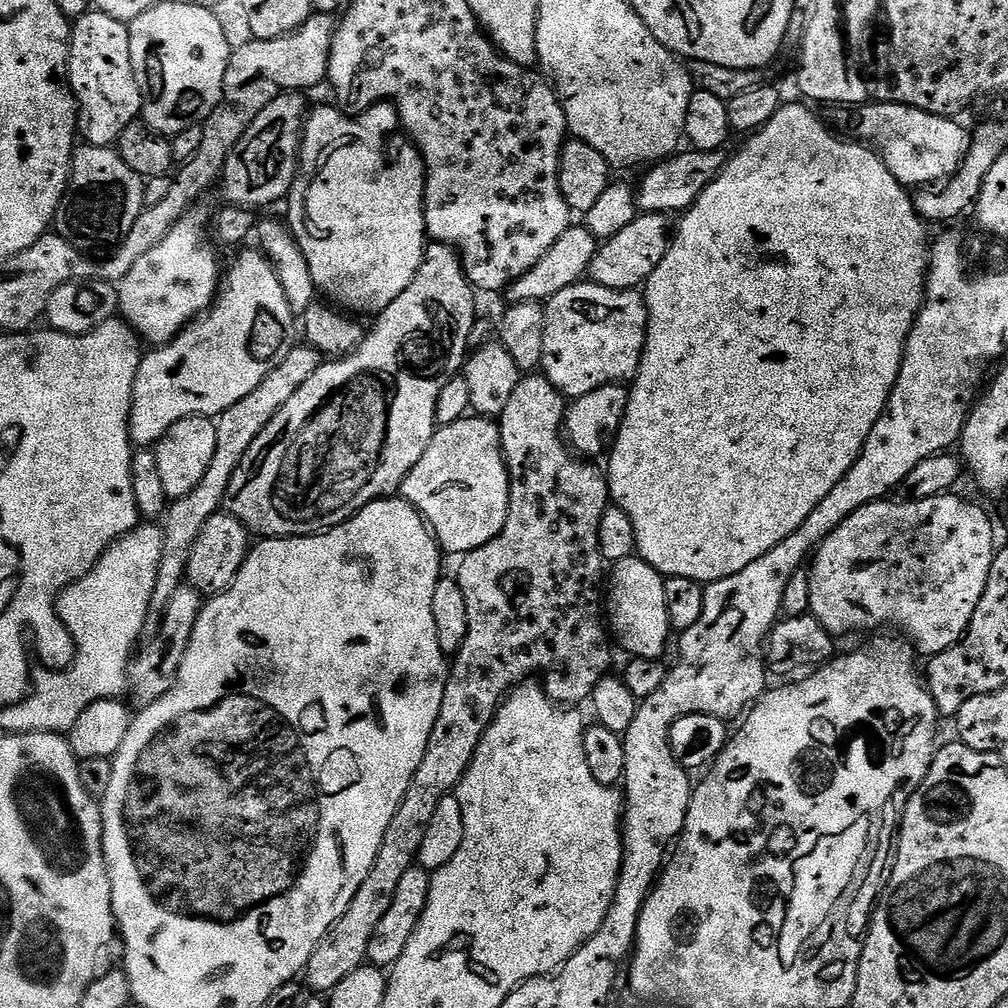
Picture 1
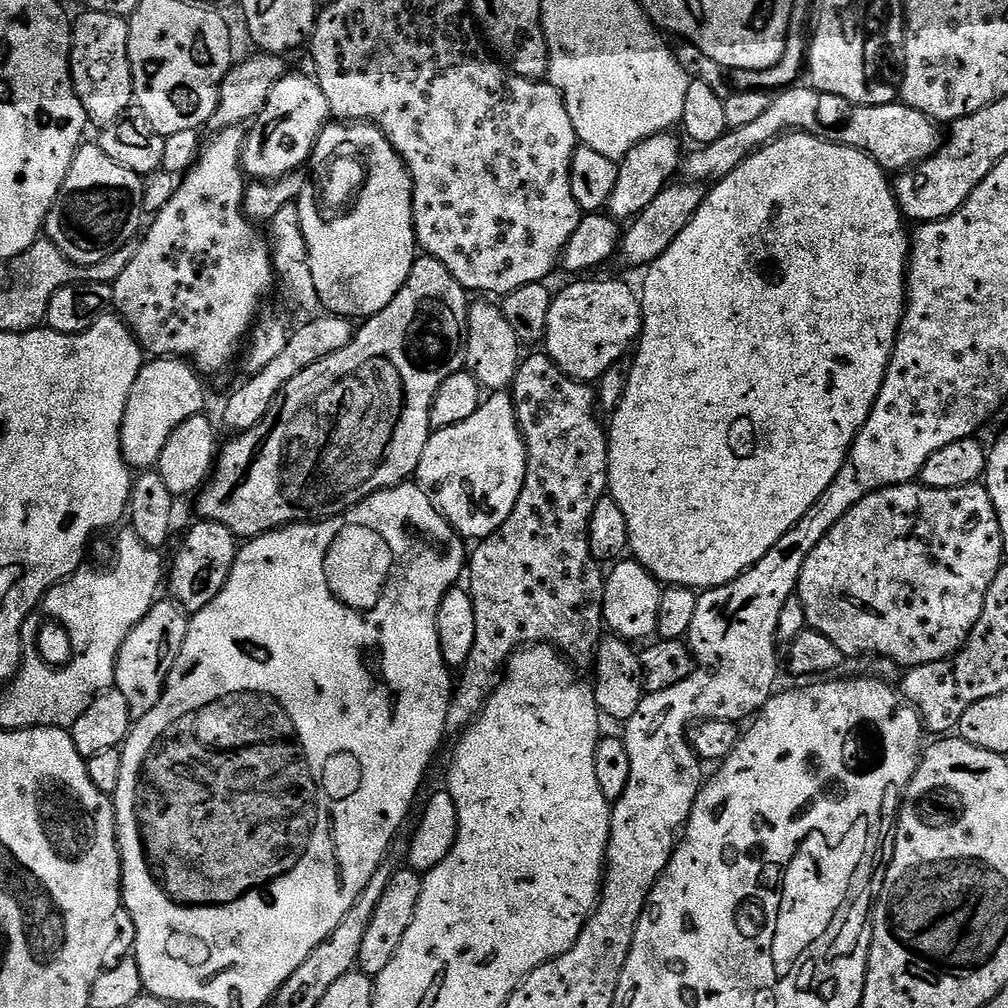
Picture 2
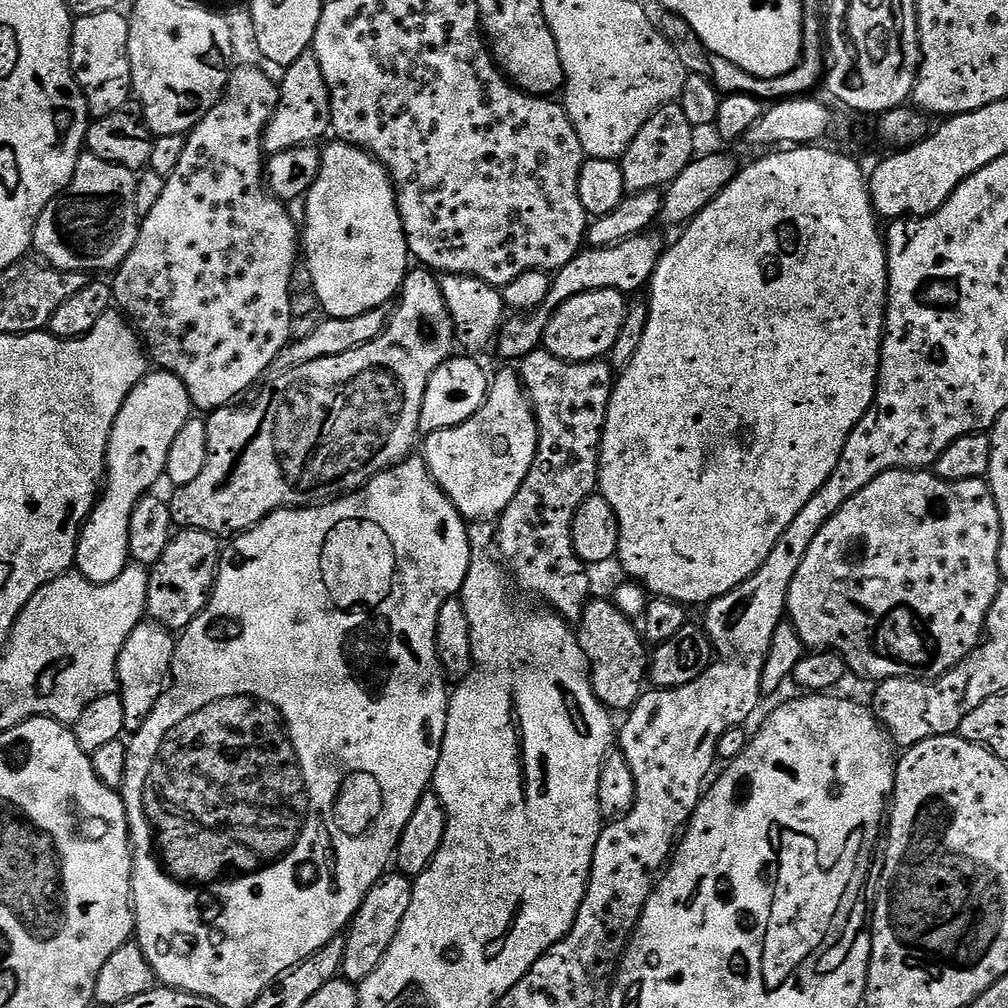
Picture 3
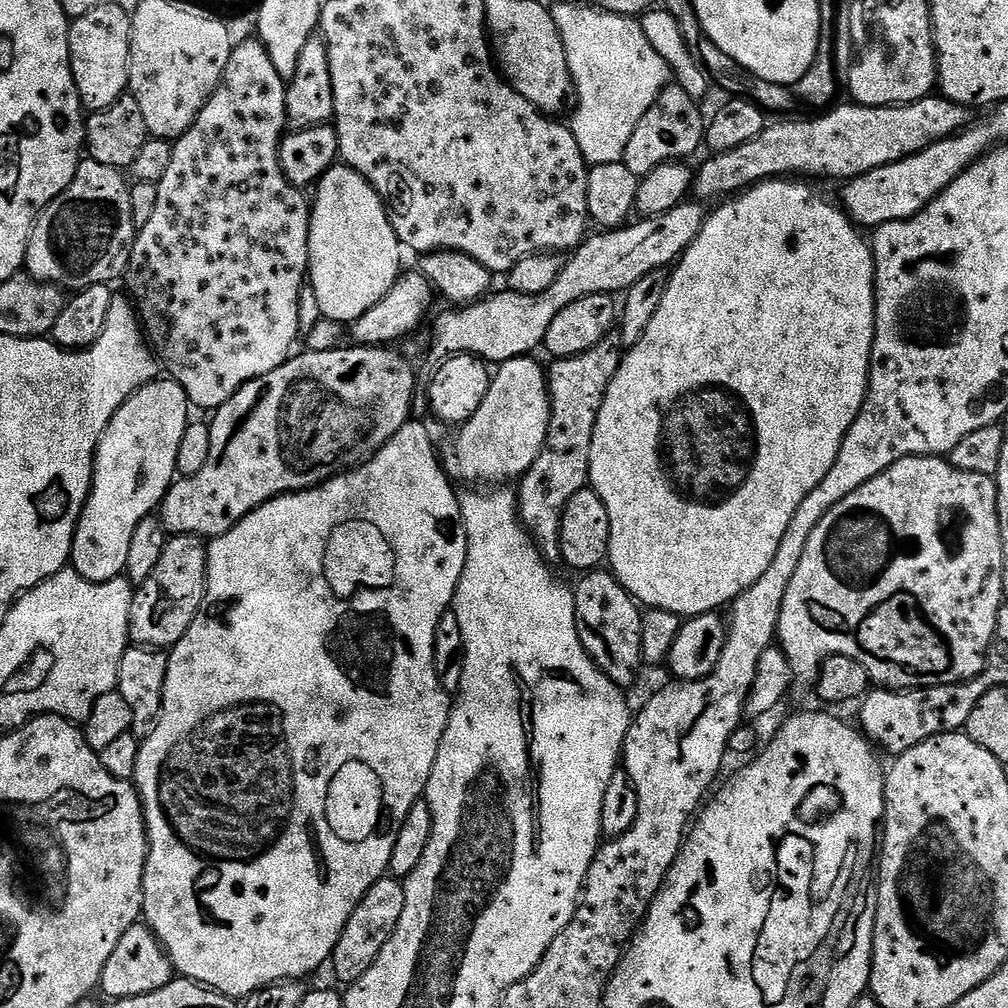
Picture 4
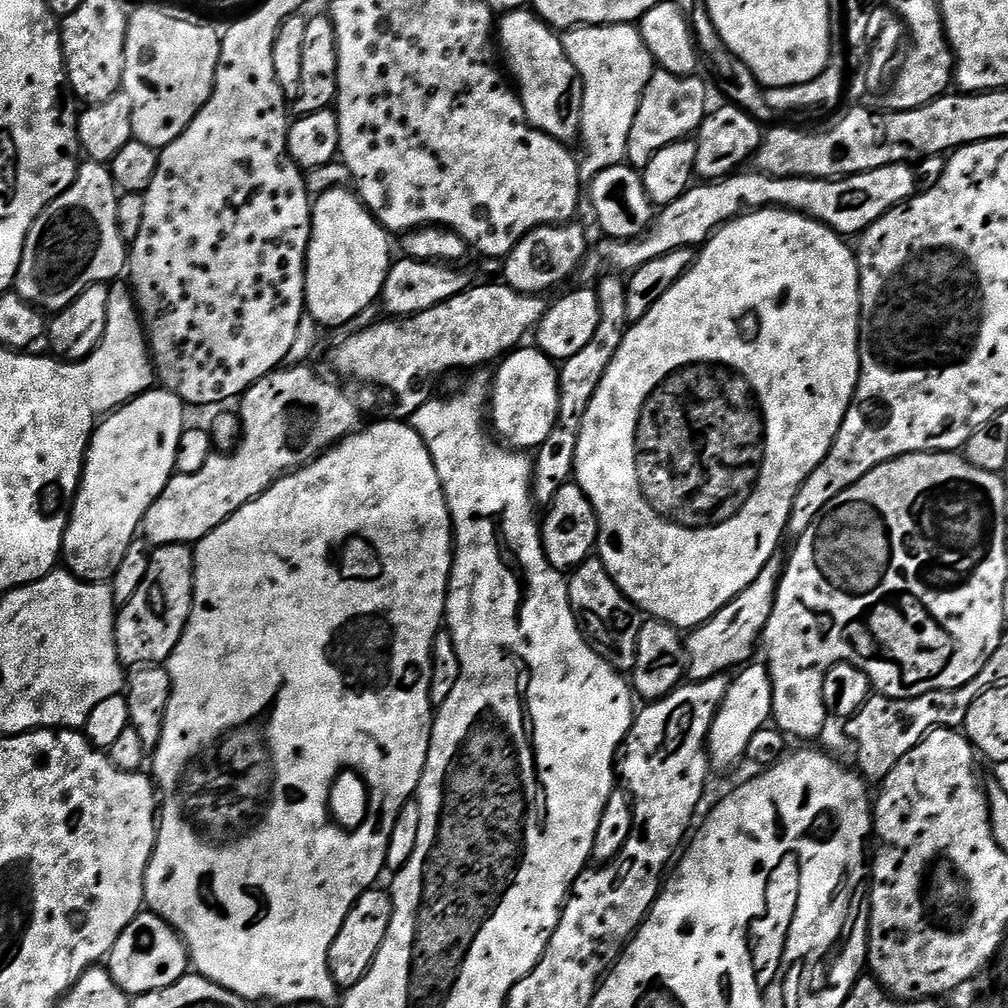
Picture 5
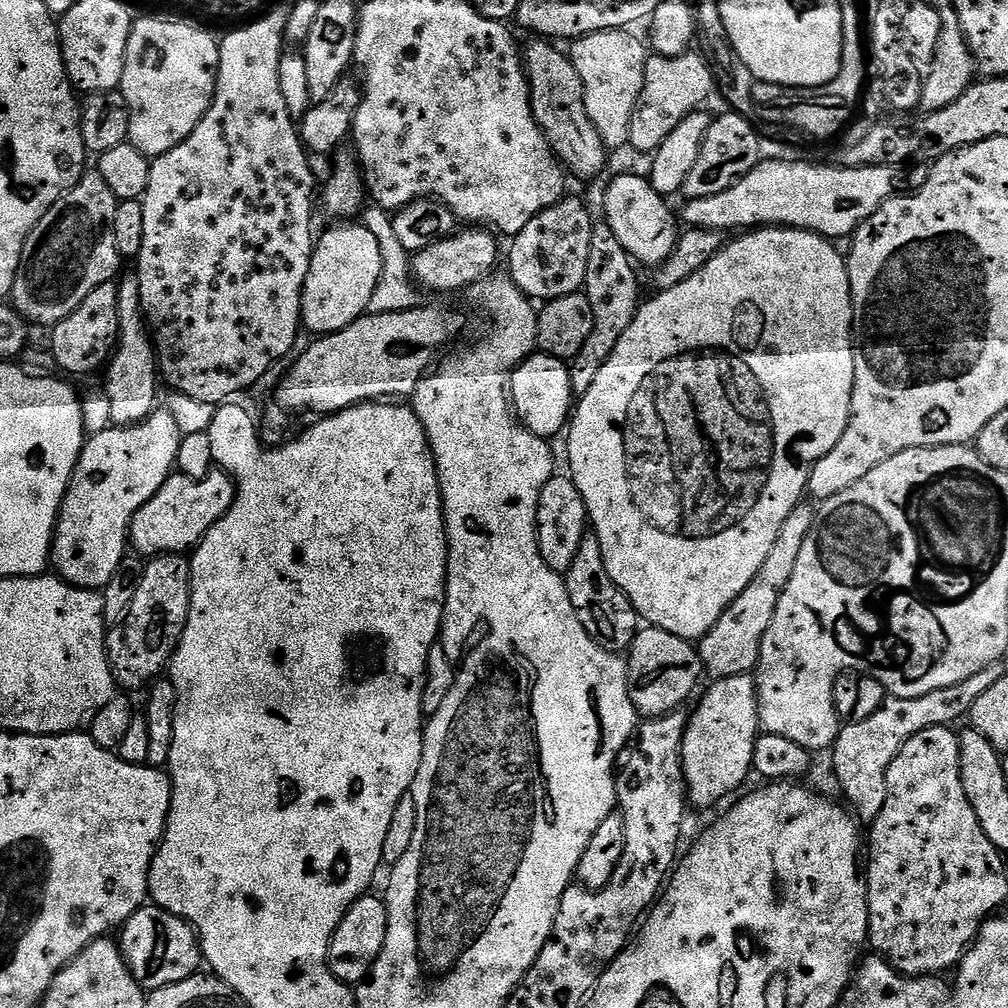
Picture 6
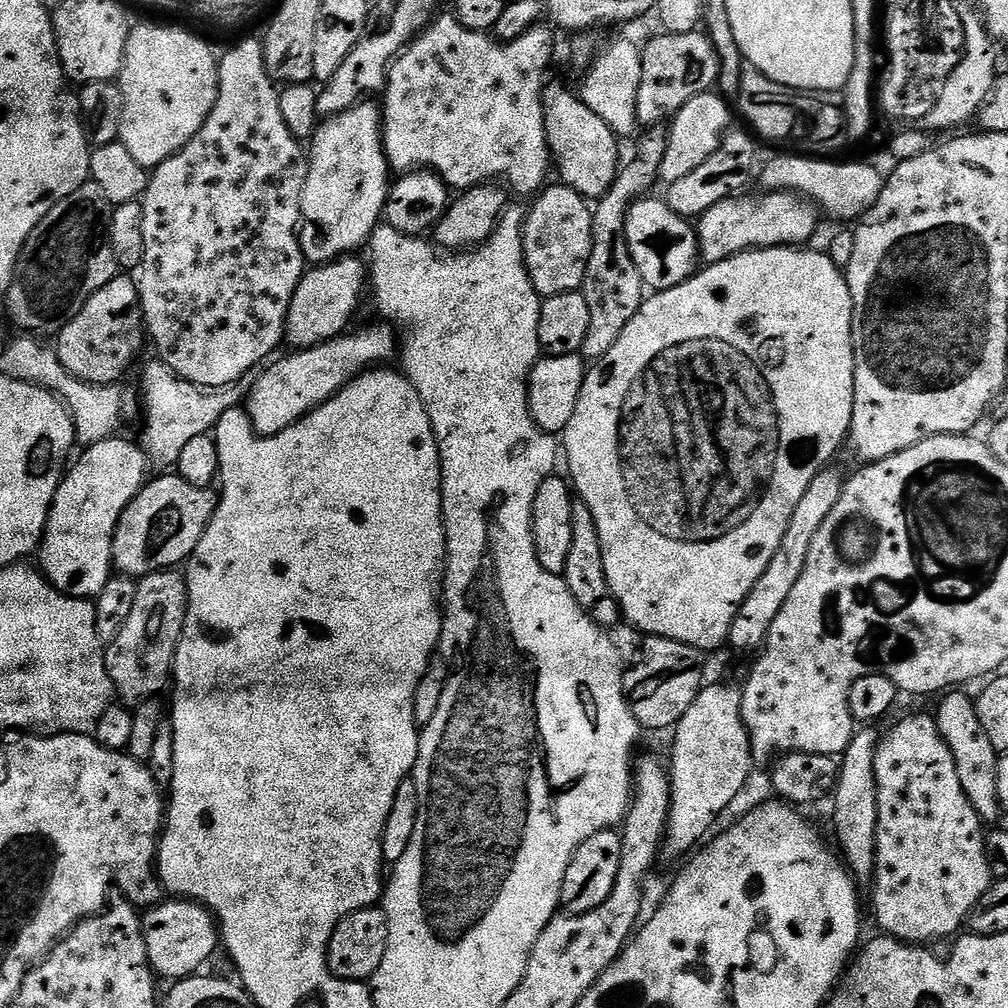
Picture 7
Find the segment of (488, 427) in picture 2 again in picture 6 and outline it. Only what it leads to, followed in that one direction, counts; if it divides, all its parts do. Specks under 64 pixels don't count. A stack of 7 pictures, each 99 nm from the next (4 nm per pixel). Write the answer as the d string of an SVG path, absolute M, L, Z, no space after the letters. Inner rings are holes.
M533 354L514 369L510 385L512 411L517 420L534 434L545 438L553 438L565 431L574 411L574 393L572 390L572 373L565 361Z

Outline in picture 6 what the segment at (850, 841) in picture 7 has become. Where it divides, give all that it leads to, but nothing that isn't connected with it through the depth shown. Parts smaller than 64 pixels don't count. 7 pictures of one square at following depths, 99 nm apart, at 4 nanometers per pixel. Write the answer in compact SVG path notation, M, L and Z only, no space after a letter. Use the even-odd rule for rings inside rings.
M1003 663L991 664L986 666L986 670L978 670L974 678L966 678L966 682L958 682L942 690L930 690L930 694L922 694L922 698L898 698L893 695L885 699L884 705L874 710L870 718L862 718L862 722L841 727L836 735L836 743L830 749L832 768L844 791L843 799L850 805L855 819L861 825L871 825L878 814L882 814L882 806L886 806L886 774L890 770L890 762L898 758L898 750L902 750L907 740L914 738L914 734L923 728L943 728L955 725L955 720L963 716L965 719L979 696L985 690L990 690L998 678L1006 675L1004 667Z

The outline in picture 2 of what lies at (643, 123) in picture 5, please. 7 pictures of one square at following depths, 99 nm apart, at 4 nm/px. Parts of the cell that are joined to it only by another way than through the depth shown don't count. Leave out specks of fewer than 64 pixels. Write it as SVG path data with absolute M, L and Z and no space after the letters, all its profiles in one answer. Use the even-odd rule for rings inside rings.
M663 132L654 138L646 138L630 154L626 154L618 164L618 182L614 186L614 194L610 194L607 211L617 221L631 222L639 216L662 190L673 183L672 176L681 171L682 151L680 152L680 140L672 132Z

